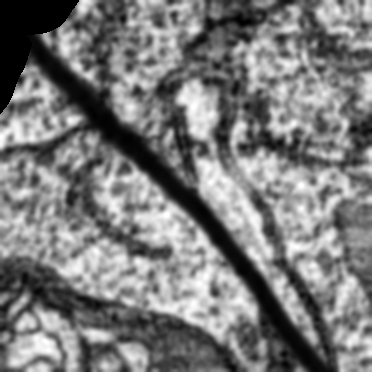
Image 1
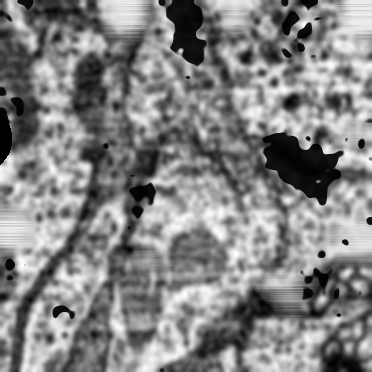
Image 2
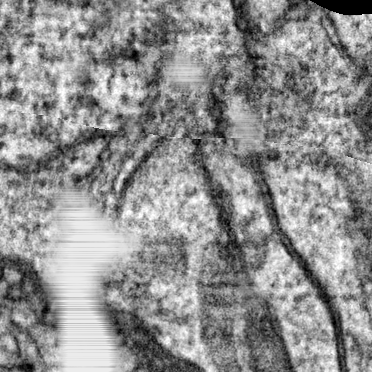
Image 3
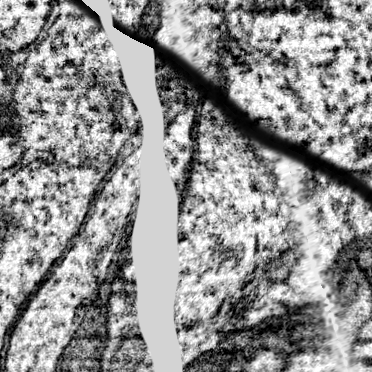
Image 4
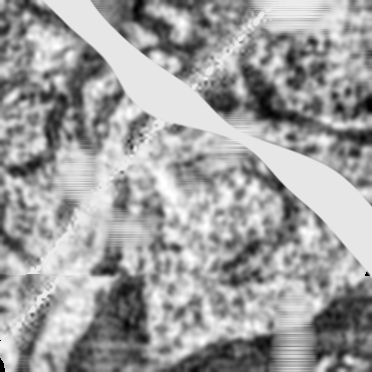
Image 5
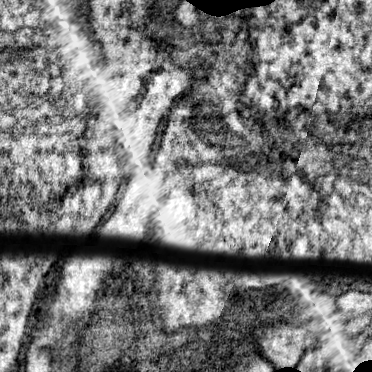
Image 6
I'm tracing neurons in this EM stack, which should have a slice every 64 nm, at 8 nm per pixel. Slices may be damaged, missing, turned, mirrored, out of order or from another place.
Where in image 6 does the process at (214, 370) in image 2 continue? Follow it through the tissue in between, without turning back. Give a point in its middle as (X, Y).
(260, 371)

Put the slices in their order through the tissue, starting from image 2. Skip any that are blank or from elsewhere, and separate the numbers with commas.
2, 3, 4, 1, 5, 6

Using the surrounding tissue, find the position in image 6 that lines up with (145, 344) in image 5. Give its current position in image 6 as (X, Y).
(149, 324)

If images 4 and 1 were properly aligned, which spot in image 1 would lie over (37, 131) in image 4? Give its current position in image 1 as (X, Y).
(327, 142)

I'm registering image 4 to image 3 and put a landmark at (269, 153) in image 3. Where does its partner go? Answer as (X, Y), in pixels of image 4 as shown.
(97, 151)

